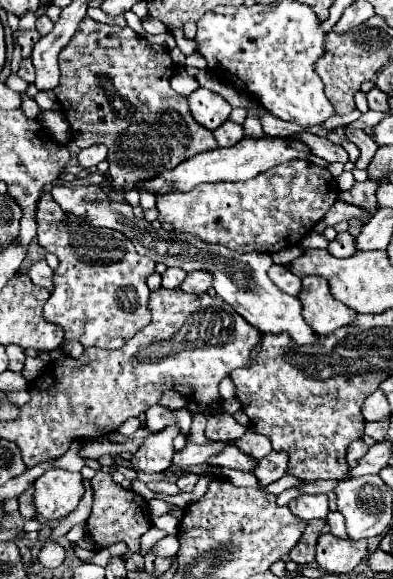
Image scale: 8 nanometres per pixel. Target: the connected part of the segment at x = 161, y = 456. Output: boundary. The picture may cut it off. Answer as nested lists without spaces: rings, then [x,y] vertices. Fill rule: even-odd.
[[[171,423],[167,429],[159,433],[151,433],[145,437],[145,445],[131,457],[131,469],[143,473],[161,473],[171,467],[173,459],[173,439],[181,433],[179,425]]]

